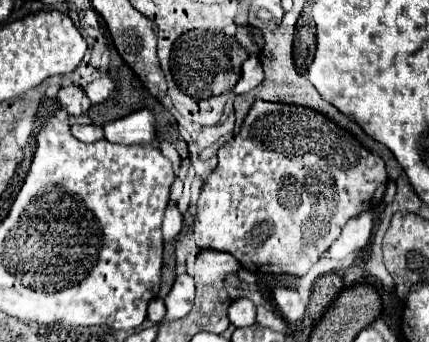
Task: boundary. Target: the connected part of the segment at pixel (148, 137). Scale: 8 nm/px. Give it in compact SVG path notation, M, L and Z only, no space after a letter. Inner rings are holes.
M147 109L135 111L123 119L111 121L103 127L103 131L105 131L105 139L111 143L123 143L123 145L155 143L153 113Z

